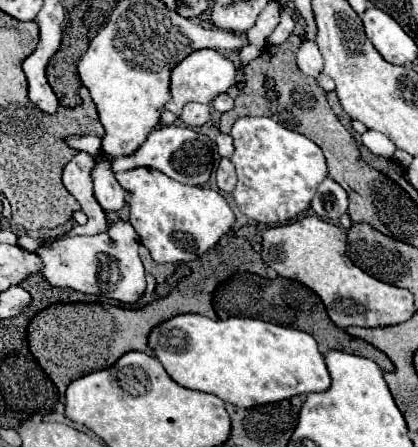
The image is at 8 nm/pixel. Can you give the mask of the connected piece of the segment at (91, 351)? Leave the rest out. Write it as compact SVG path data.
M223 236L211 250L207 250L203 256L199 256L197 260L193 260L187 264L189 268L193 268L193 274L189 276L189 278L185 278L181 280L181 282L173 289L173 292L167 296L167 298L161 298L161 300L157 300L157 302L153 302L153 304L149 304L149 306L145 306L145 308L141 308L141 310L129 310L129 308L119 308L119 306L111 306L111 304L57 304L57 306L51 306L51 308L47 308L47 310L41 310L37 316L35 316L35 320L31 320L31 324L29 324L29 328L27 328L27 332L29 332L29 348L31 348L31 354L35 356L35 360L41 364L41 368L45 370L45 374L55 382L55 386L59 388L59 396L63 396L65 394L65 390L67 390L67 386L77 378L77 376L85 376L85 374L91 374L91 372L97 372L97 370L103 370L103 368L109 368L109 366L113 366L125 352L131 352L131 350L139 350L139 352L145 352L145 354L153 354L153 350L147 346L147 338L149 338L149 332L157 326L157 324L161 324L161 322L165 322L165 320L169 320L169 318L173 318L173 316L177 316L177 314L187 314L187 312L195 312L195 314L201 314L201 316L207 316L207 318L217 318L217 314L215 314L215 310L213 310L213 295L216 288L223 282L227 280L229 276L233 276L237 274L237 272L253 272L253 274L259 274L259 276L266 278L267 270L266 265L263 260L261 260L261 256L251 248L251 244L247 242L247 238L239 238L239 236Z

